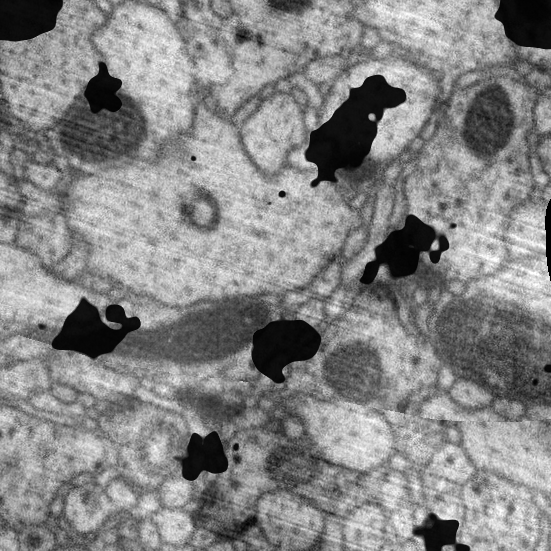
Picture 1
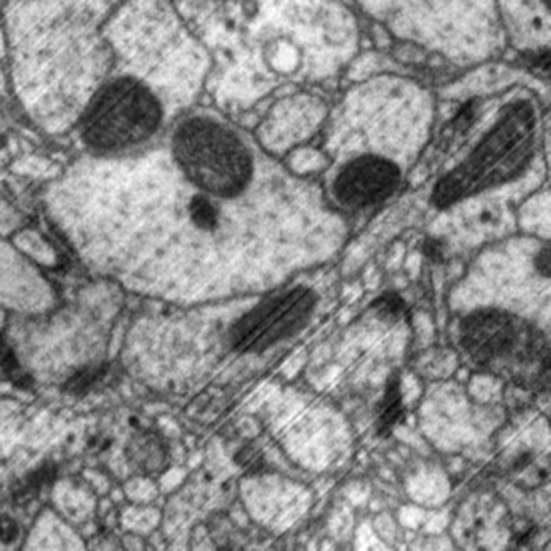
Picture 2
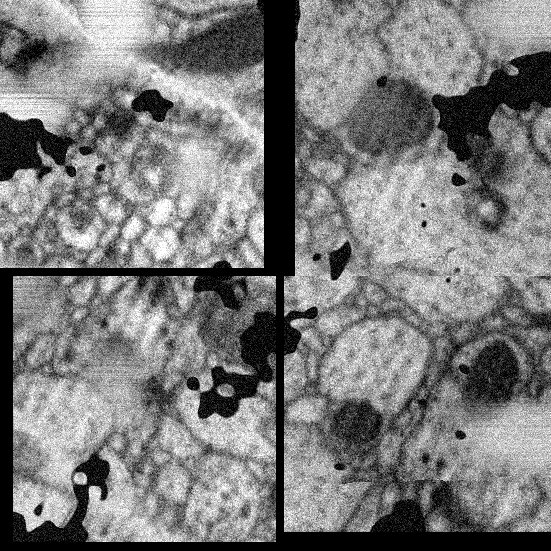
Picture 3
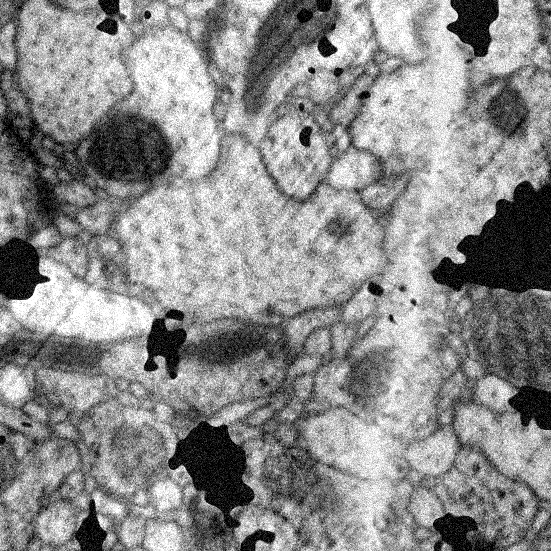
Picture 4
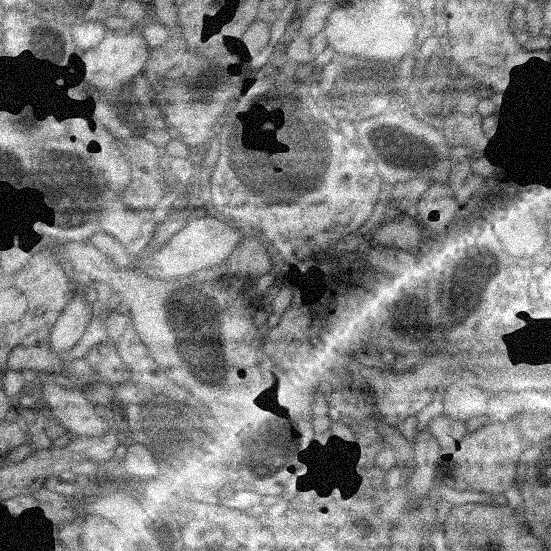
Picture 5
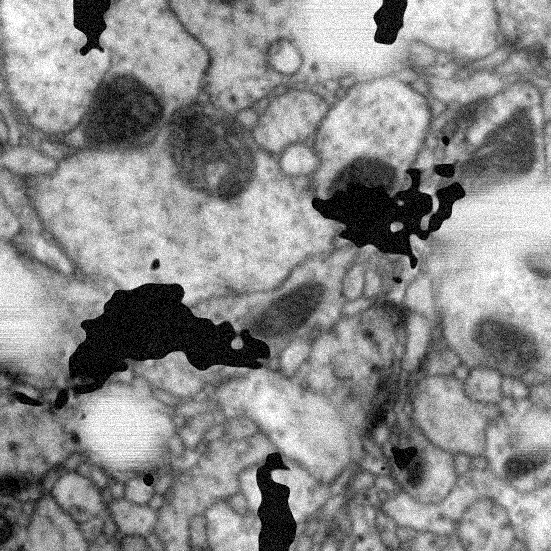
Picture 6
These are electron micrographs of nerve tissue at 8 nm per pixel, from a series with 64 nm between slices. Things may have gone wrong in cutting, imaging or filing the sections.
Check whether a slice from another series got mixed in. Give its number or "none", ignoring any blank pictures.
5

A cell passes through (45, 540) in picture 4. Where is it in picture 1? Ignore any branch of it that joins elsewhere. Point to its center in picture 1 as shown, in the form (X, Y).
(86, 508)

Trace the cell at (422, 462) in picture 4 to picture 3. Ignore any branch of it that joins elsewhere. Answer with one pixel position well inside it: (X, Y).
(172, 437)

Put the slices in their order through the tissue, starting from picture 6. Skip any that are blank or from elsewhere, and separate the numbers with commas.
6, 2, 3, 1, 4

